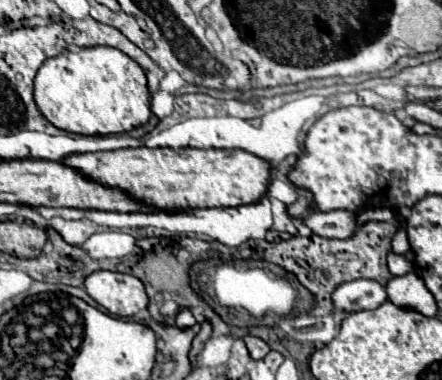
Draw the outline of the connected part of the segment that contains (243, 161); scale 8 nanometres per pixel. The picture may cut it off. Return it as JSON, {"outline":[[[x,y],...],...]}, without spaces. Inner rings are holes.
{"outline":[[[114,149],[76,153],[62,159],[82,177],[104,187],[120,189],[128,197],[156,209],[194,209],[194,207],[238,207],[256,203],[268,187],[270,163],[246,151],[196,151],[196,149]]]}

